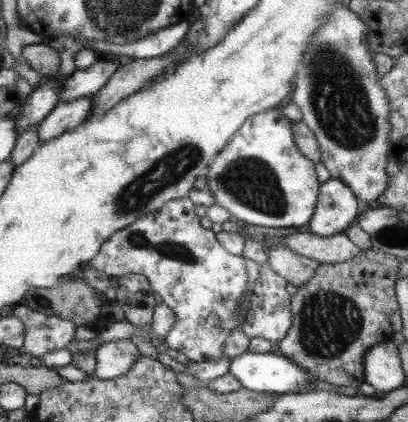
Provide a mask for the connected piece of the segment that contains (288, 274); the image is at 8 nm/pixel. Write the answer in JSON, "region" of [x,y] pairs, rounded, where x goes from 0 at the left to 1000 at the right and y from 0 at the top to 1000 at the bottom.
{"region":[[[694,581],[664,585],[659,602],[662,633],[694,656],[703,671],[733,682],[755,659],[765,659],[784,633],[784,621],[721,600]]]}

